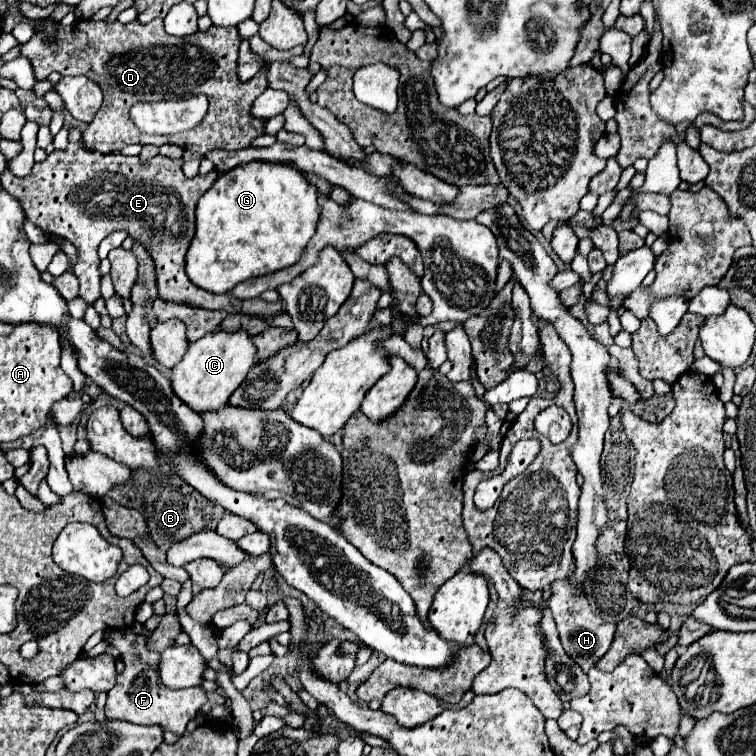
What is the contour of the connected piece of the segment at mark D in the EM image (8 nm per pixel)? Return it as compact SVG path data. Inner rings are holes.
M159 18L149 24L75 20L71 26L57 24L55 38L35 32L27 44L21 44L21 56L29 58L37 80L45 80L51 72L59 72L61 76L81 74L101 86L107 118L95 118L83 132L85 146L89 150L111 154L127 144L177 144L183 150L205 156L211 150L247 148L257 136L263 134L265 120L253 118L249 108L267 88L265 72L257 72L257 76L245 84L237 80L239 44L241 40L237 36L237 28L211 26L207 32L177 38L165 34ZM195 94L207 96L209 112L205 114L205 120L189 132L151 136L139 132L129 118L129 108L141 100L173 100Z

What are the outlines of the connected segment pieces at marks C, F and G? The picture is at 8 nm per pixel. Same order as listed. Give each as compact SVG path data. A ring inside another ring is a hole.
M217 330L201 340L193 342L183 360L171 370L171 388L183 404L189 404L193 412L213 412L227 404L231 392L245 380L249 368L257 362L257 348L247 332L223 332Z
M111 630L105 632L103 638L121 652L125 662L125 670L117 676L115 688L107 694L105 716L109 720L127 720L141 726L161 726L163 730L183 736L189 720L193 720L201 710L201 706L207 702L205 690L199 686L185 690L171 690L159 684L159 674L157 674L159 654L147 650L145 636L135 634L133 630L119 630L119 632Z
M241 164L219 176L199 198L195 236L185 256L185 272L195 286L225 294L239 282L297 264L315 234L317 218L317 188L299 170L289 164Z

